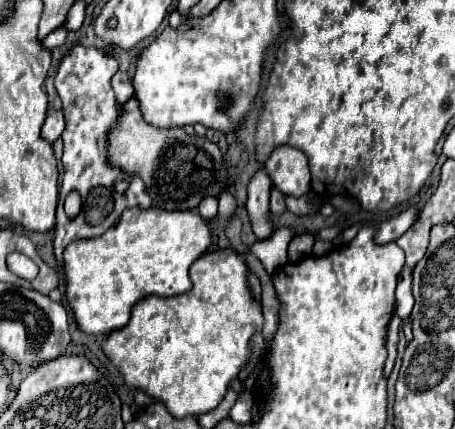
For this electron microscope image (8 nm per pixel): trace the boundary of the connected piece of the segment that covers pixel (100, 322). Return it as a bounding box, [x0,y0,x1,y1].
[64,208,212,334]

